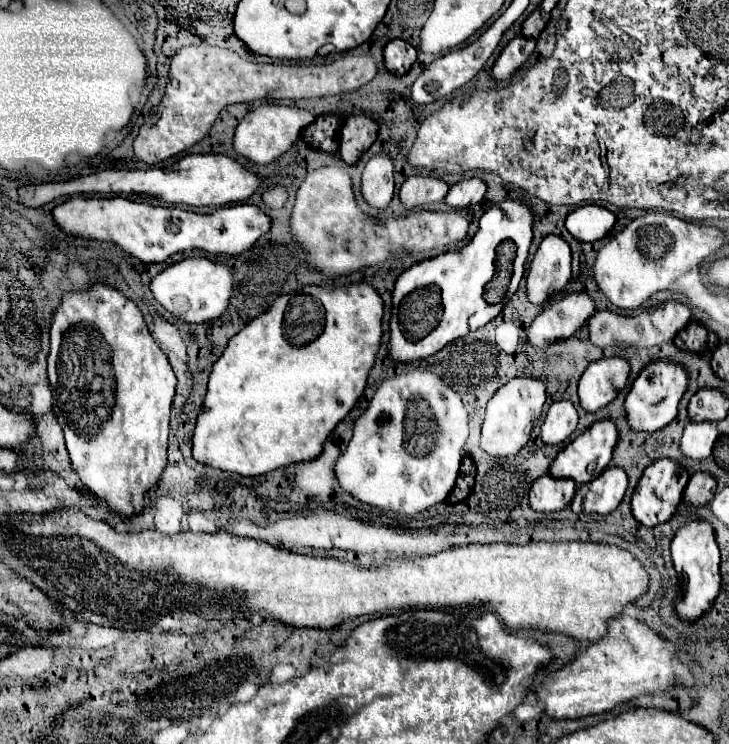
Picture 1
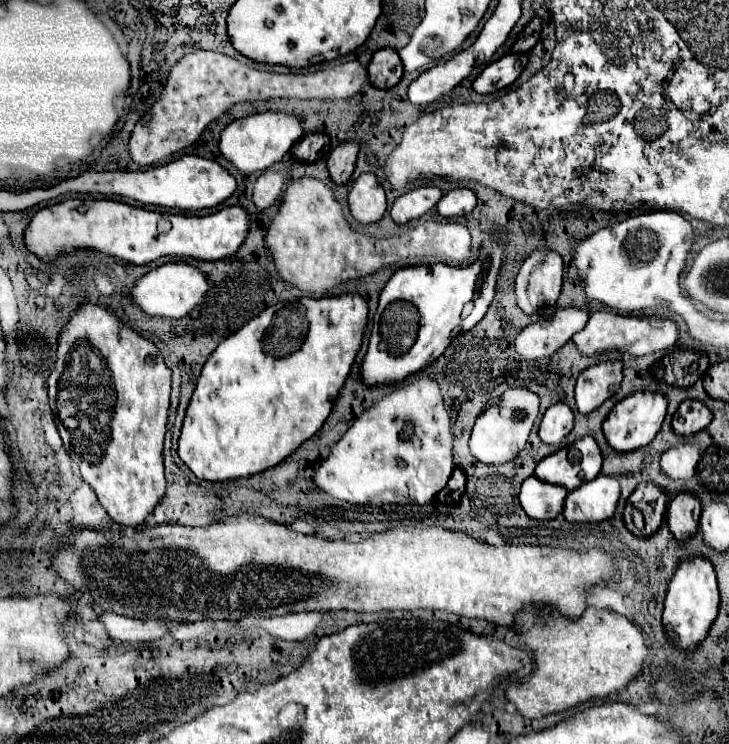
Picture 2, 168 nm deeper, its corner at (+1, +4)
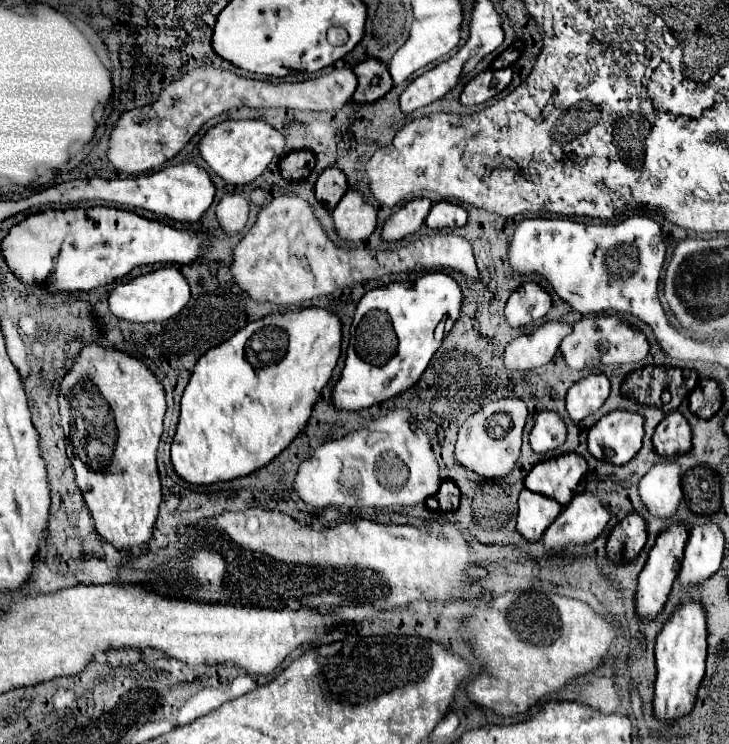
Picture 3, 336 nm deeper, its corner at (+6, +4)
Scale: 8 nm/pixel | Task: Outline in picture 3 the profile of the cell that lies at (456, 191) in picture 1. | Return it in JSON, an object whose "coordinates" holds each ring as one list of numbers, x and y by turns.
{"coordinates":[[436,202,426,218,426,226,432,230,456,228,466,224,466,210,454,202]]}

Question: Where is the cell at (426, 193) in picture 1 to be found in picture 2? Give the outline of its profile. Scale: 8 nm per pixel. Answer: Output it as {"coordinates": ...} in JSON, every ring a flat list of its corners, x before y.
{"coordinates":[[437,186,413,188,395,200,395,204,391,208,391,216,397,224,405,224,405,222,429,212,441,200,441,196,443,196,443,192]]}

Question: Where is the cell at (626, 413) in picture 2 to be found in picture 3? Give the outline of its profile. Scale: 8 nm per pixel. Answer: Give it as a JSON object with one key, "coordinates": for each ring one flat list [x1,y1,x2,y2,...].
{"coordinates":[[616,410,602,416,588,432,588,452,602,462,622,466,642,446,644,418,634,412]]}

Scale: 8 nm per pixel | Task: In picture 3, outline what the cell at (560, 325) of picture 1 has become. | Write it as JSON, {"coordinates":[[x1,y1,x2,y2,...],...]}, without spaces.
{"coordinates":[[546,322,534,332,518,336,504,350,504,366,518,372,546,366,554,358,562,338,566,338,570,332,570,324]]}

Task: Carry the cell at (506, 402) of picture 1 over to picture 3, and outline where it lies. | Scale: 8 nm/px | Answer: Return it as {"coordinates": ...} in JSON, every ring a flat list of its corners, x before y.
{"coordinates":[[502,398,486,404,480,412,470,416,460,432,456,442,456,460,470,472,478,476,484,474,508,474,520,456,522,446,522,428,526,422,528,410,520,398]]}

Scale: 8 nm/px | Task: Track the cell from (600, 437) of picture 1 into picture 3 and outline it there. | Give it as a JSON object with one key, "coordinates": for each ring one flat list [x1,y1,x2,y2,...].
{"coordinates":[[564,454,554,460,536,464,524,482,528,490,554,498,558,504,566,506,570,498,582,490,586,470,588,466,582,456]]}

